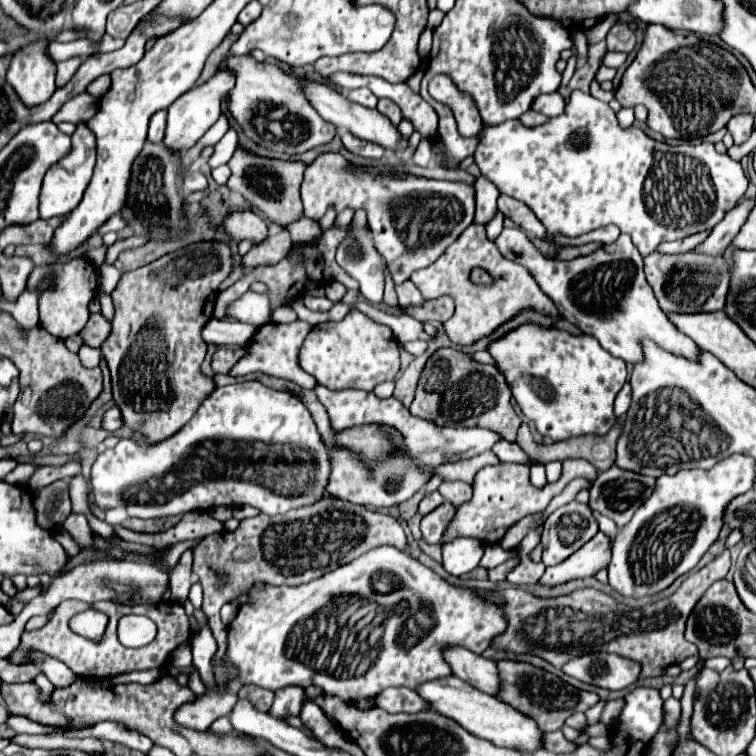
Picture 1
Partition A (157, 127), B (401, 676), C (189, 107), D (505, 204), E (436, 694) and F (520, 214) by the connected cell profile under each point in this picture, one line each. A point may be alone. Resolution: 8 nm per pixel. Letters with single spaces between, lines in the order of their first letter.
A
B
C
D F
E

